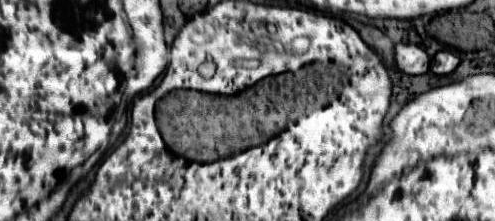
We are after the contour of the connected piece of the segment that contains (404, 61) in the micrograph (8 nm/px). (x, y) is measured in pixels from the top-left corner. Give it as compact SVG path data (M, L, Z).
M398 43L396 45L396 65L402 73L408 75L422 75L430 67L430 57L416 45Z

